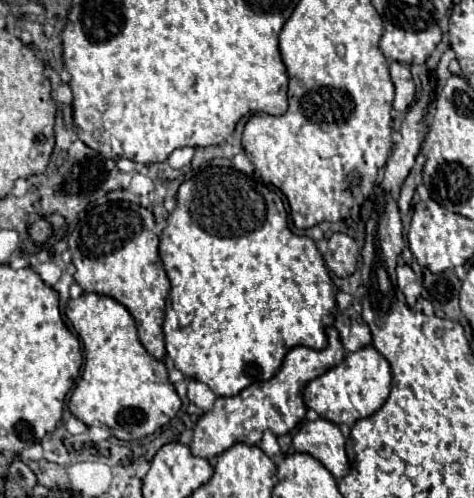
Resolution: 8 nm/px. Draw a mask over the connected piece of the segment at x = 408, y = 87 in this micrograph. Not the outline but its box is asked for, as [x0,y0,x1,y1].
[390,61,416,111]

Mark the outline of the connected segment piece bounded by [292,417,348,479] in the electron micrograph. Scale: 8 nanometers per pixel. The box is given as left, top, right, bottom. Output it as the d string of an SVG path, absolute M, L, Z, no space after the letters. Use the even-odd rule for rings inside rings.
M318 417L316 421L304 421L298 433L292 439L292 445L300 453L310 453L336 477L344 477L348 473L346 459L346 439L336 423Z

